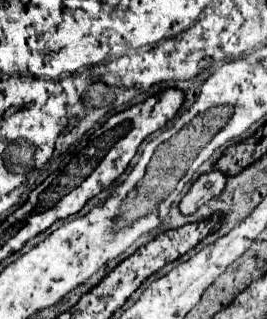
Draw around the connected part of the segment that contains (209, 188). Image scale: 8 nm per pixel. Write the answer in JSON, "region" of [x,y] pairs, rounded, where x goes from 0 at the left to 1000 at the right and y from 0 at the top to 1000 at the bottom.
{"region":[[[794,533],[779,545],[757,545],[719,589],[704,596],[704,608],[674,627],[674,665],[682,671],[719,671],[734,665],[764,633],[779,633],[787,621],[816,614],[846,577],[854,552],[824,545],[824,533]]]}

